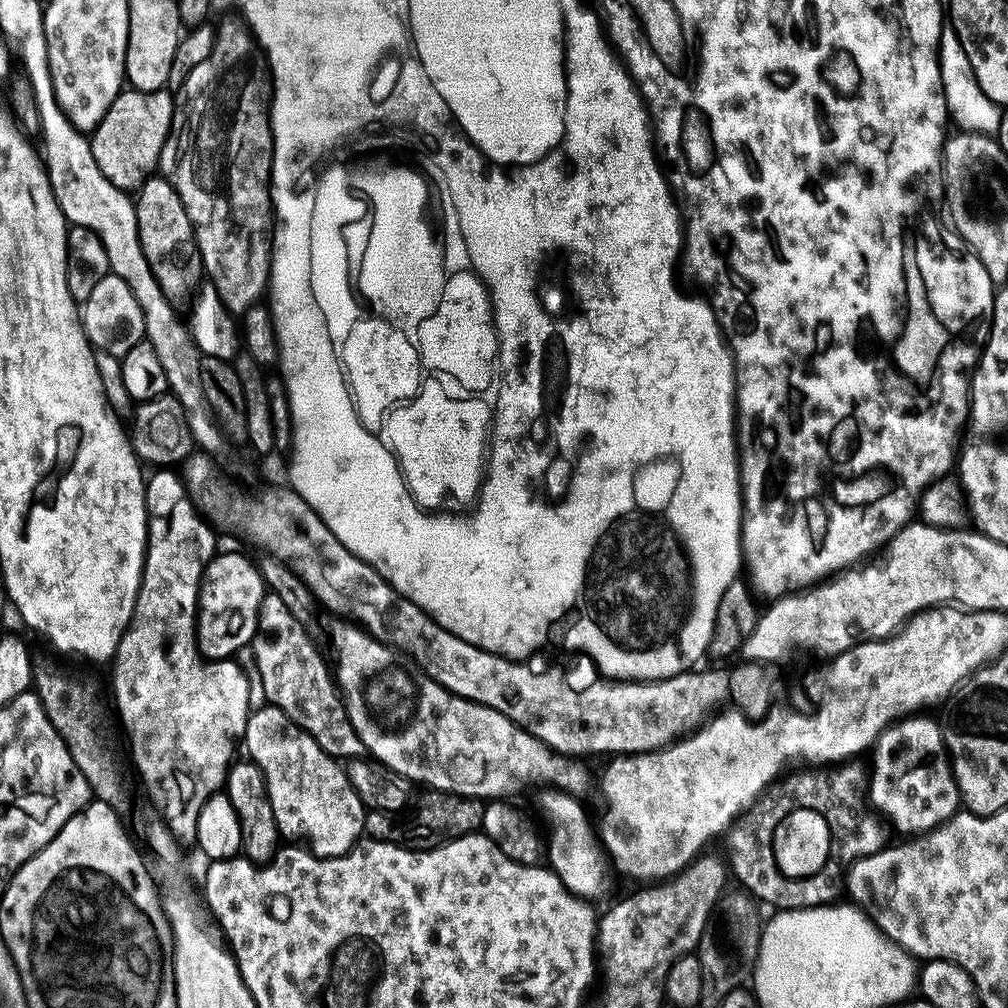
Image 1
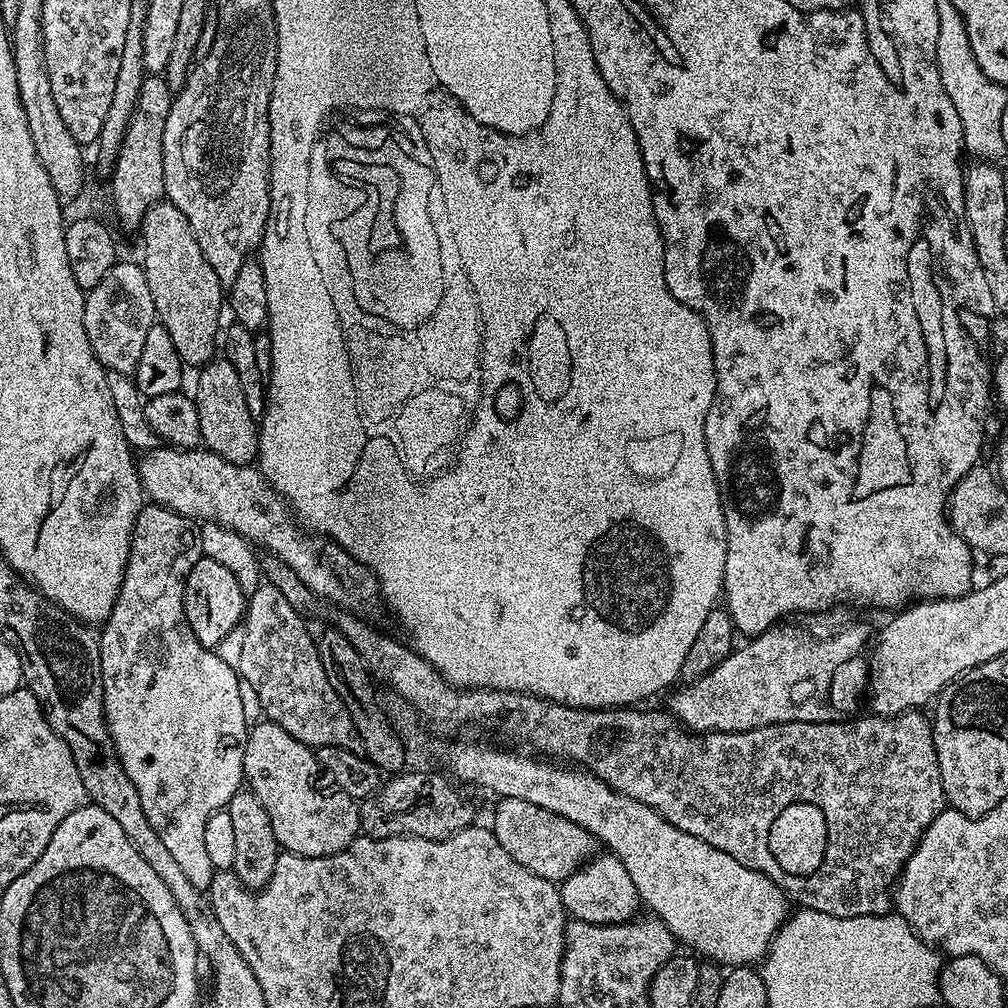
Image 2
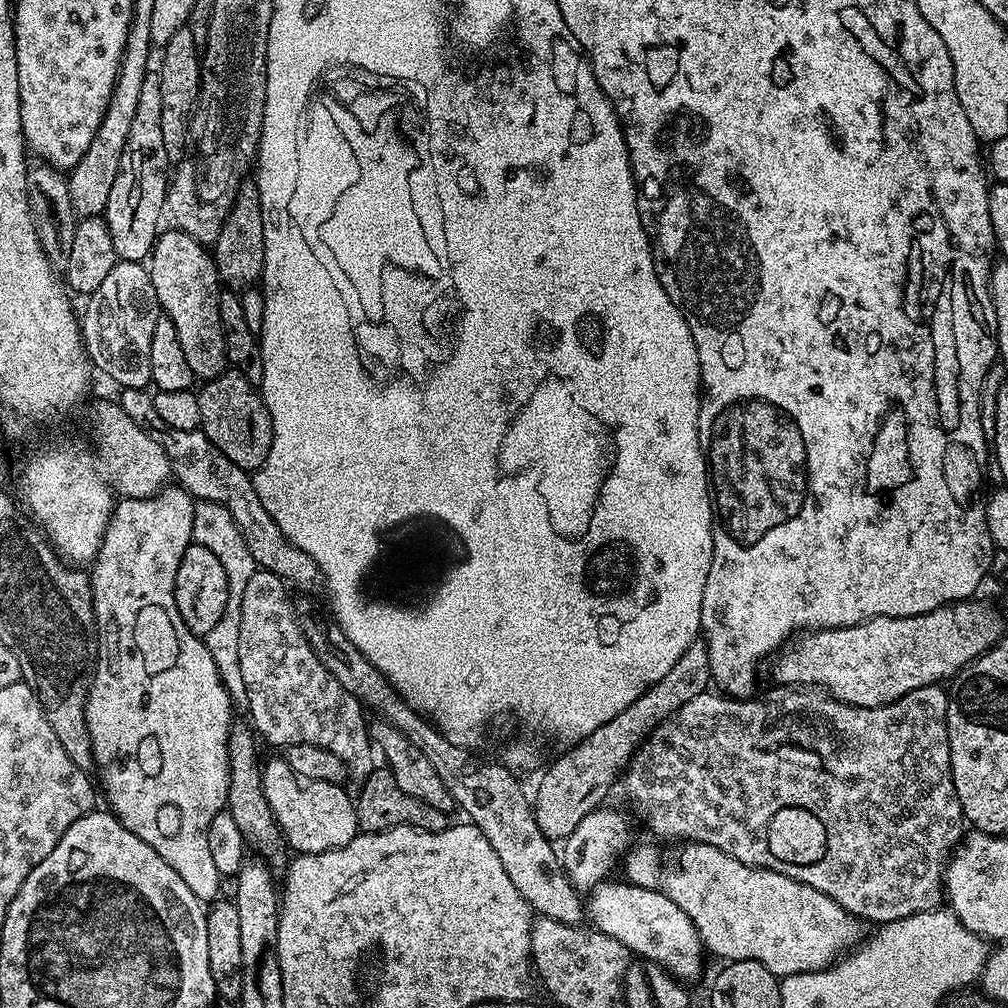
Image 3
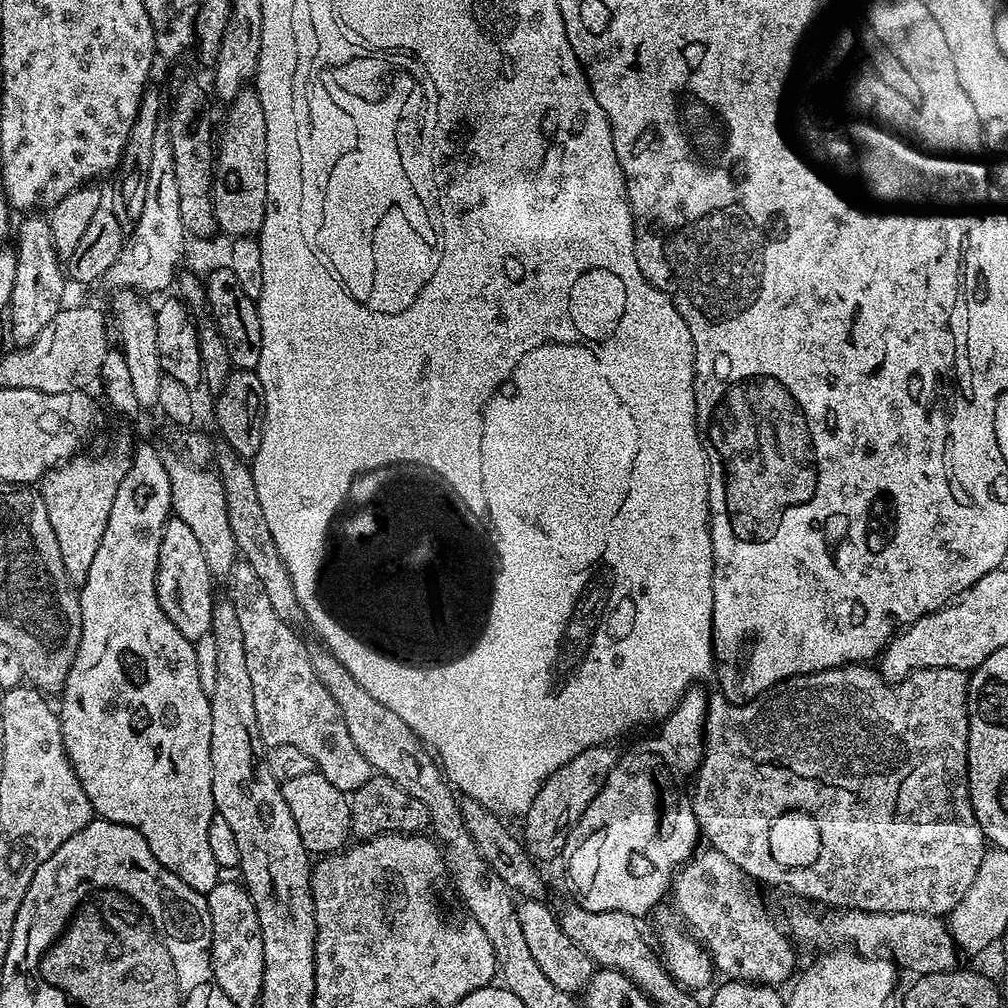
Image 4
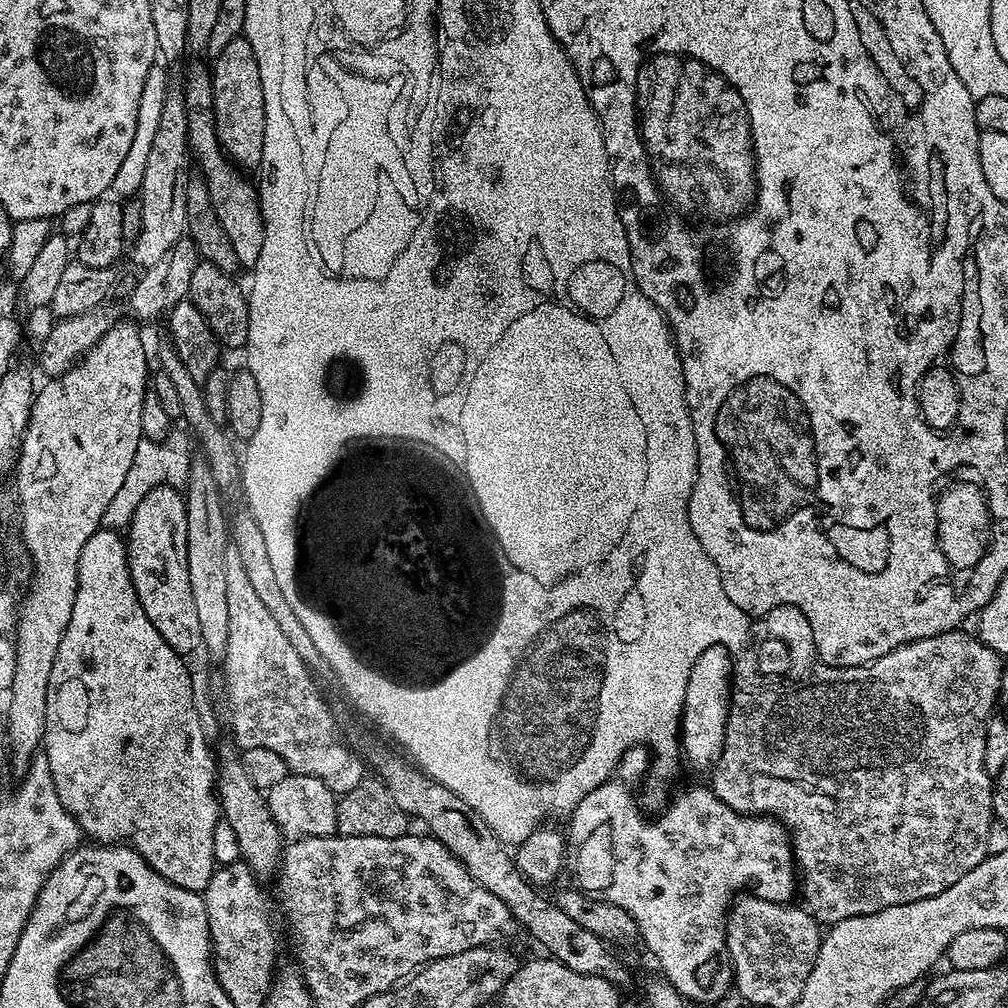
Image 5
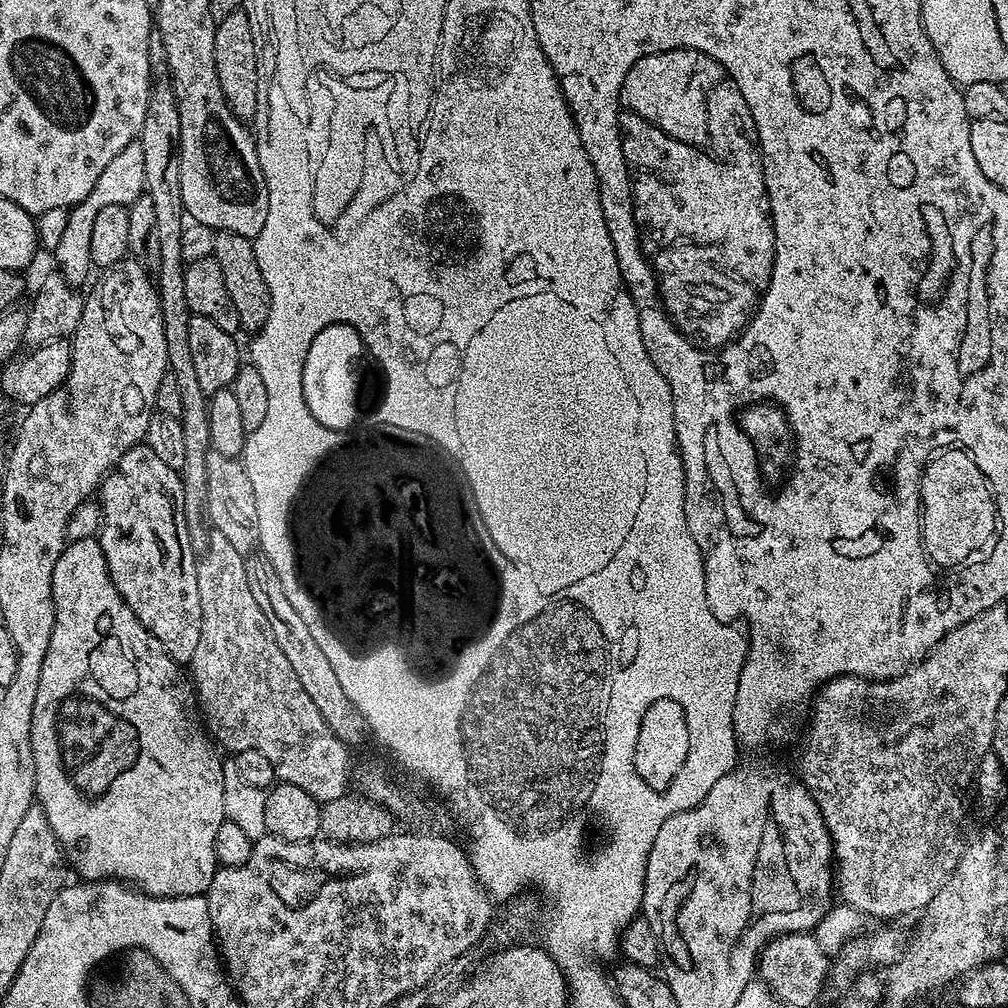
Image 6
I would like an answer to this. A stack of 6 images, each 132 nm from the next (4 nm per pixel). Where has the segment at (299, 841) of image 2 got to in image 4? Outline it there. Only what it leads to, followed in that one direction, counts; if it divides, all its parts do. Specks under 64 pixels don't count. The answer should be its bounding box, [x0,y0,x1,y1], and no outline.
[282,772,352,854]

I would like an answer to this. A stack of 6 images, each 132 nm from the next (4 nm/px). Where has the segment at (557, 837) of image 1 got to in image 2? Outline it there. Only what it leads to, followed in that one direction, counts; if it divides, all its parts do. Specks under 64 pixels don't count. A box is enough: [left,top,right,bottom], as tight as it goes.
[559,854,641,924]

